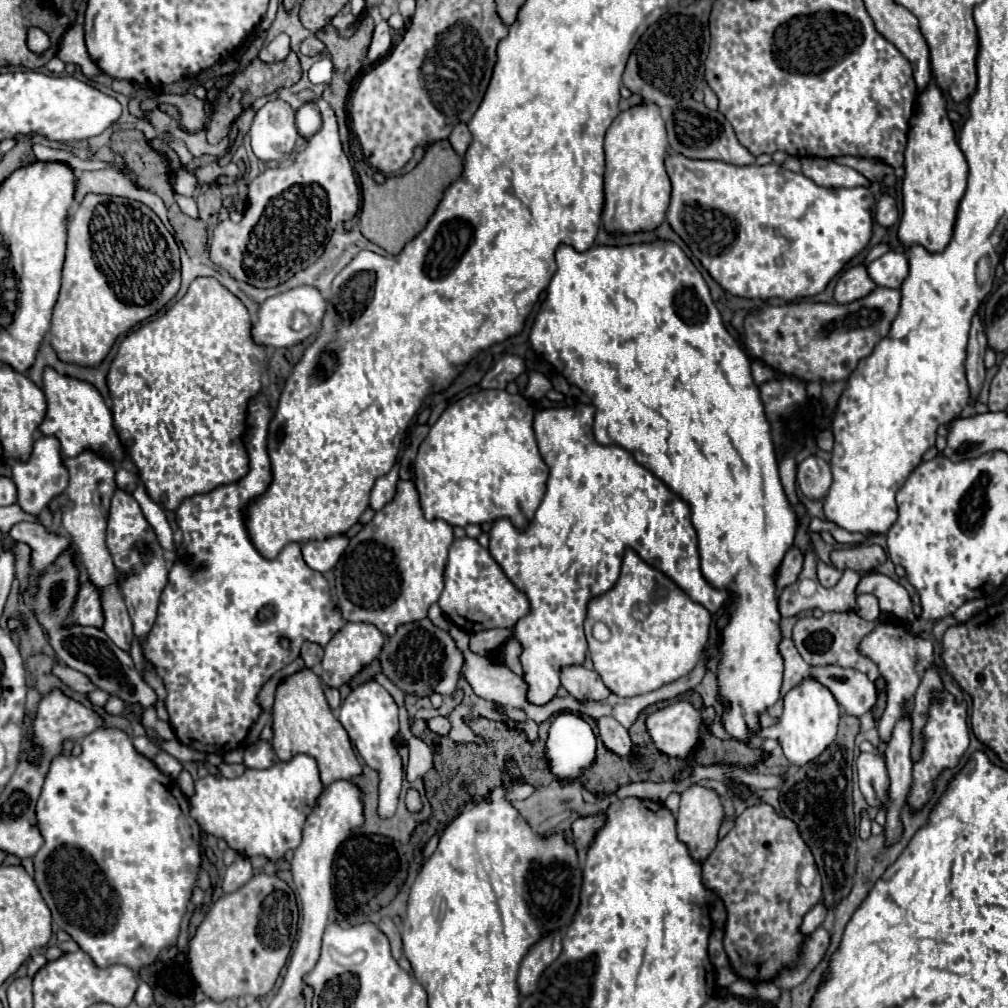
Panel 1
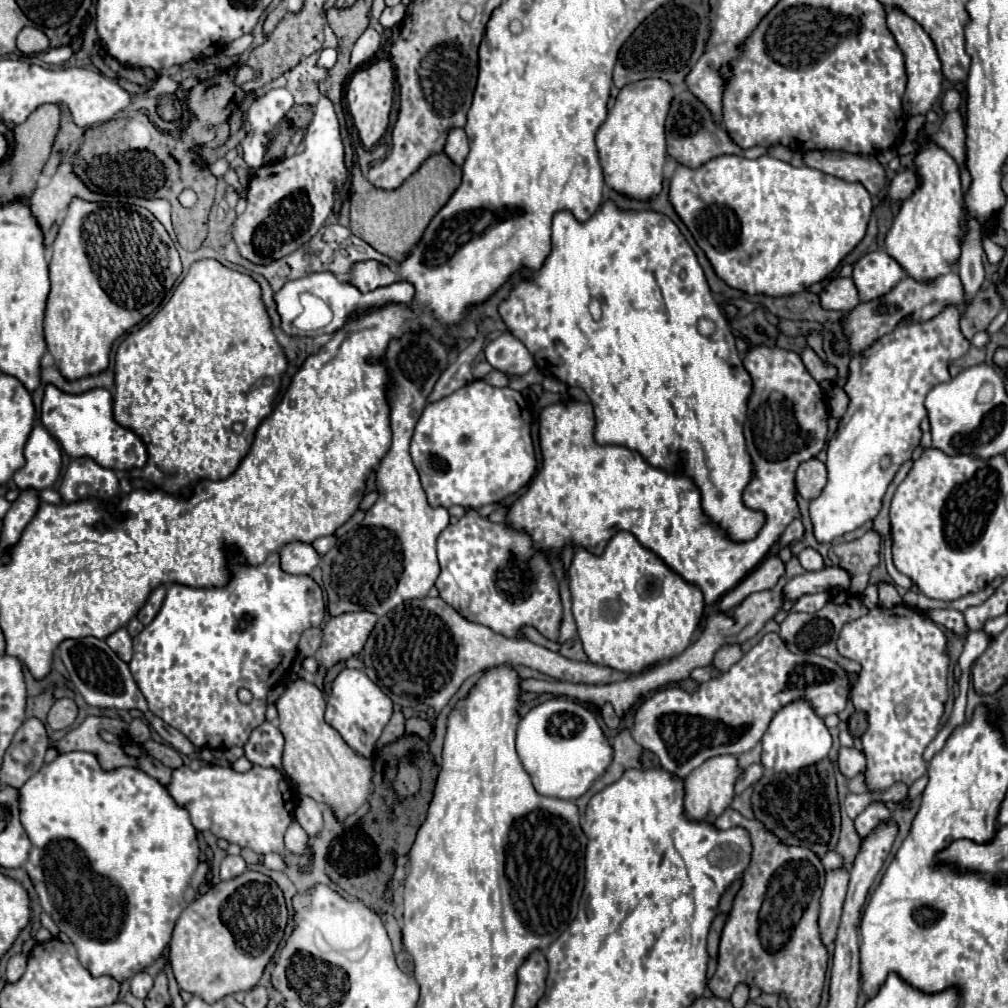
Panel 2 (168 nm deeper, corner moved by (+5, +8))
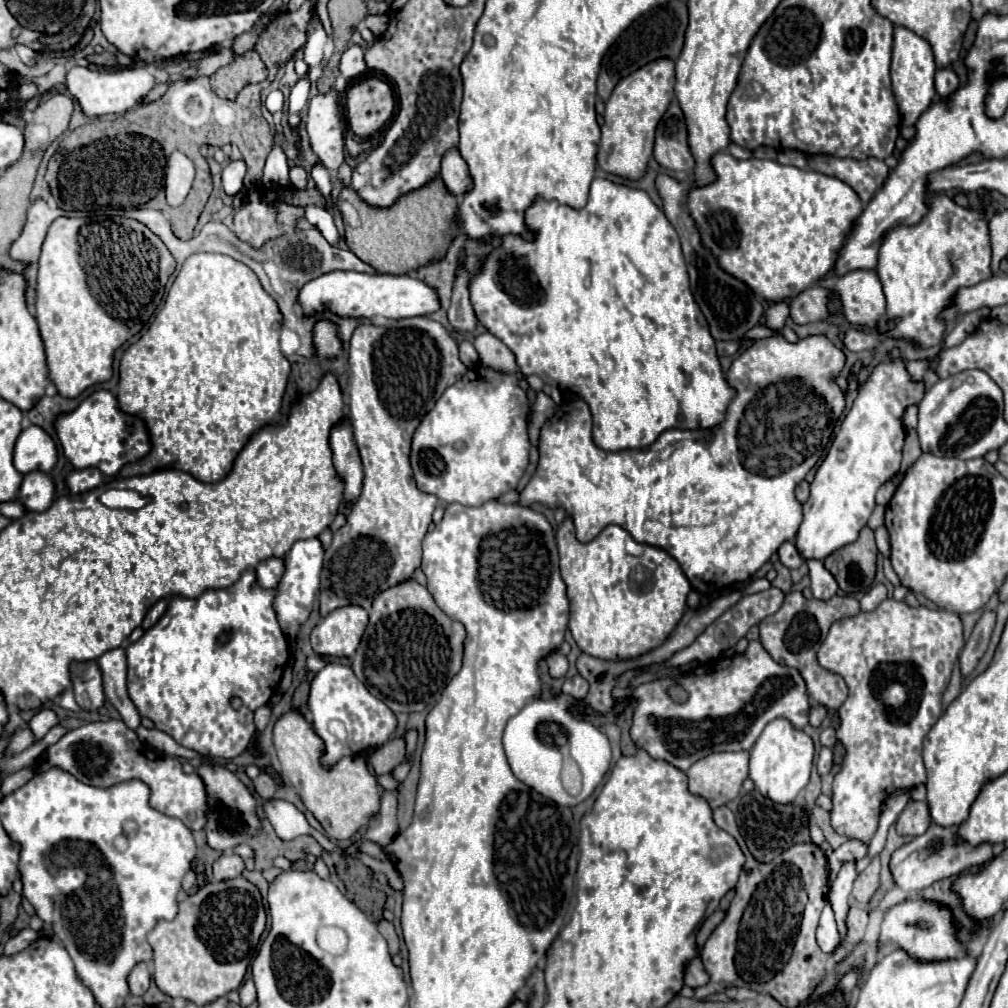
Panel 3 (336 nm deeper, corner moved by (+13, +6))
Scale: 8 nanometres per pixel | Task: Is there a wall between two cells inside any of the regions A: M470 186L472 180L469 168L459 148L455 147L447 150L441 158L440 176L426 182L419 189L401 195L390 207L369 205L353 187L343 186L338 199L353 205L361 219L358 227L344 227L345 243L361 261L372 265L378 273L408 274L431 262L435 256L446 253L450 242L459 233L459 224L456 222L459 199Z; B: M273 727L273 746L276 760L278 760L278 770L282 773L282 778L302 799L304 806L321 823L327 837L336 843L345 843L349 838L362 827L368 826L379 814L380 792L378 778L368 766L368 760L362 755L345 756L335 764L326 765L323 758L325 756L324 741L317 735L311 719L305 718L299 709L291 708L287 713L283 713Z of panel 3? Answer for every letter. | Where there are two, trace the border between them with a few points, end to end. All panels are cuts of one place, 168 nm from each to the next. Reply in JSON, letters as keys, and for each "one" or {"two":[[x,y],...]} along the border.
{"A":{"two":[[440,175],[444,184],[459,197]]},"B":"one"}

